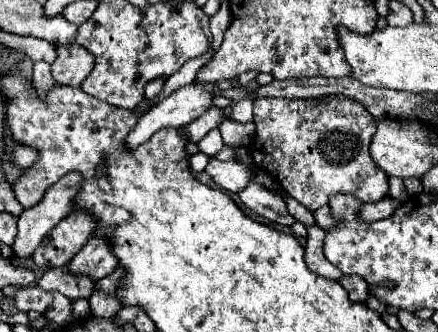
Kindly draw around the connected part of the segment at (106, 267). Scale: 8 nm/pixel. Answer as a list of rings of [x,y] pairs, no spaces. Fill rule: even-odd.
[[[92,234],[88,244],[72,258],[68,266],[76,274],[86,274],[94,280],[100,280],[114,272],[114,268],[118,266],[118,258],[114,258],[112,244],[106,236]]]

